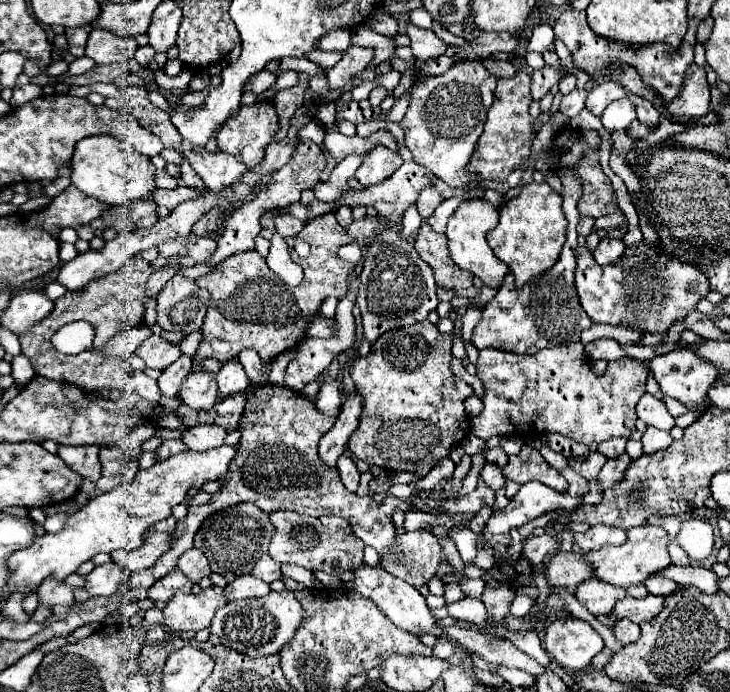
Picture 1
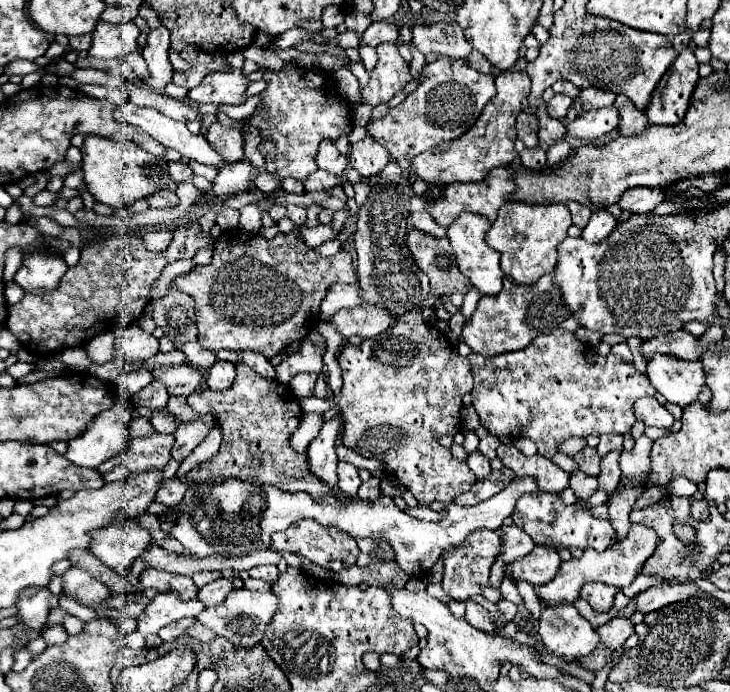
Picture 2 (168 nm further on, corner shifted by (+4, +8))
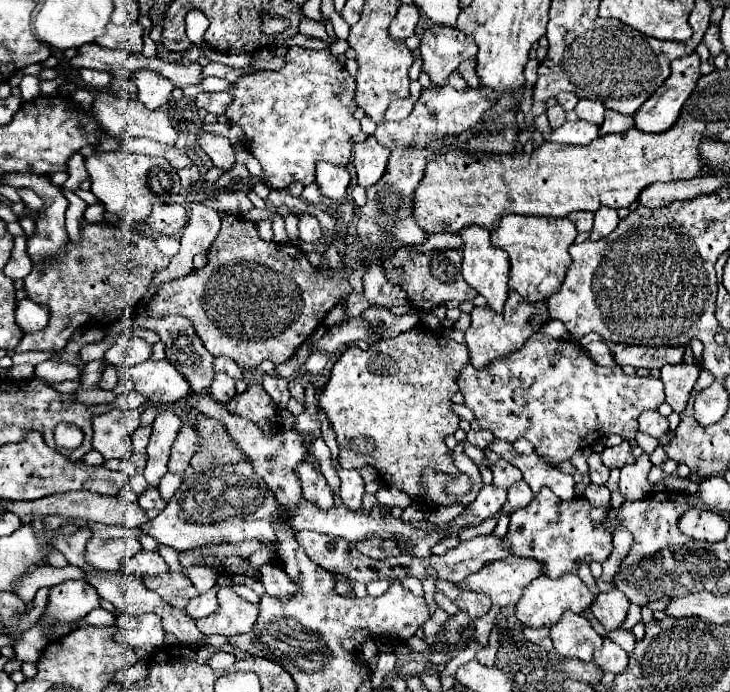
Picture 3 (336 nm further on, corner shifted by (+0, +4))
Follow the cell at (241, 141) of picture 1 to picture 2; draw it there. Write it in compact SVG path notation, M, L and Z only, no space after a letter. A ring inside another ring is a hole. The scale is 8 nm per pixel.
M212 123L204 135L214 151L220 153L224 163L236 163L242 159L242 131L240 127L222 127L220 123Z

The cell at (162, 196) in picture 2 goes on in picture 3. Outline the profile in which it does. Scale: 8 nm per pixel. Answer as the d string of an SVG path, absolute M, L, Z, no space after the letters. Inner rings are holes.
M158 203L156 207L152 207L150 217L146 219L146 225L162 235L178 235L186 223L188 215L184 205L176 203Z

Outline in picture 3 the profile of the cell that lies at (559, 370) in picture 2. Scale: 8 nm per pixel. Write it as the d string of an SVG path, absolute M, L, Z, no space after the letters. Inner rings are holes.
M542 333L532 335L520 351L494 359L484 369L466 365L460 371L458 385L466 399L466 407L474 411L476 421L482 429L508 443L514 443L518 439L530 441L536 453L540 457L548 457L552 465L568 461L578 449L584 449L584 445L592 445L598 441L598 437L602 439L610 433L632 441L638 431L638 415L644 409L658 409L664 403L664 387L660 379L626 375L620 365L600 367L578 343L568 339L552 339Z

